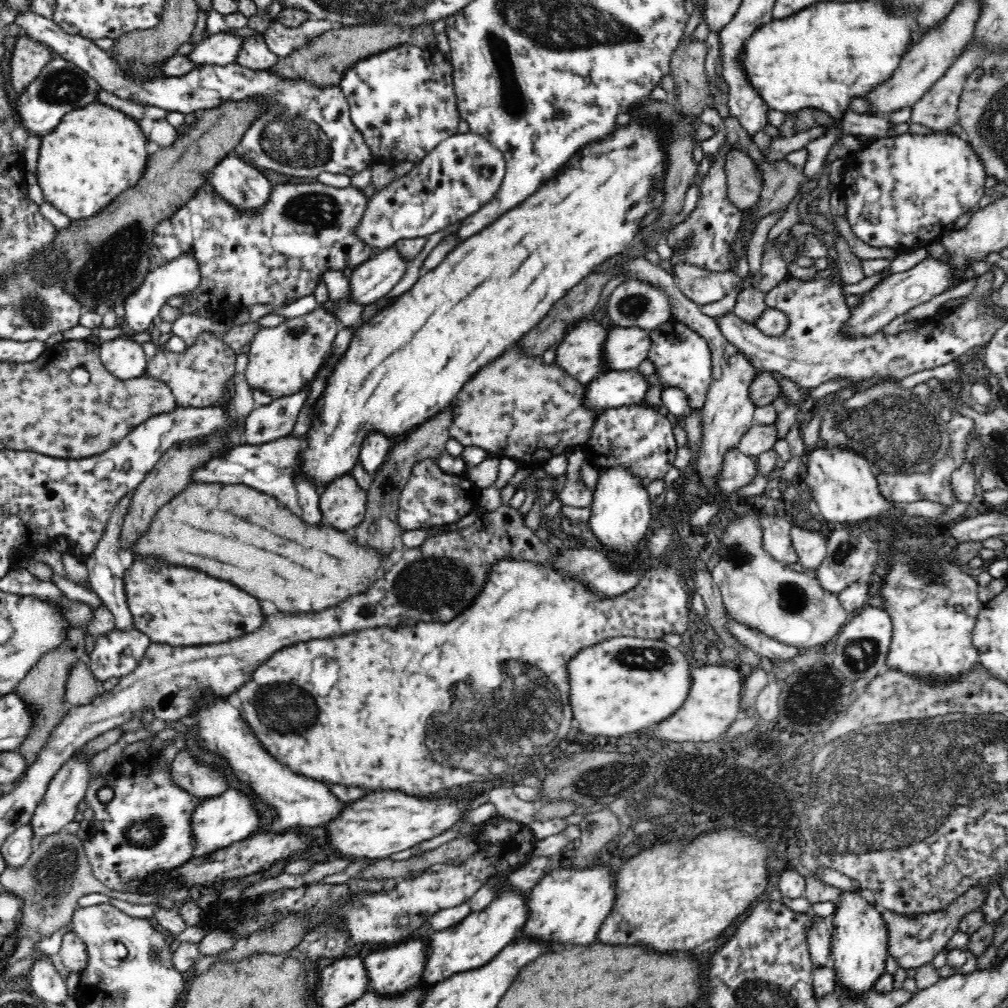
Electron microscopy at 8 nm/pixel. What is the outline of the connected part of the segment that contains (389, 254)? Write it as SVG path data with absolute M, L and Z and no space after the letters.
M395 245L376 249L370 260L349 271L350 297L363 305L376 303L402 280L409 266Z

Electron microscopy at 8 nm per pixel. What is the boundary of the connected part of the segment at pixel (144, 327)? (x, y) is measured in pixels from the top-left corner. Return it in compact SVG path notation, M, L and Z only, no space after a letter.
M182 251L177 257L167 261L152 268L142 286L123 303L125 319L130 328L136 331L149 331L158 322L157 316L162 306L166 306L172 296L194 292L202 282L200 264L198 258L194 257L194 251Z

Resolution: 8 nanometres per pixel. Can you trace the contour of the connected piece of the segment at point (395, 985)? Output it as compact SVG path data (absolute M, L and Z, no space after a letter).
M425 935L409 937L407 941L394 946L385 946L367 954L363 960L366 963L366 969L370 973L370 990L380 993L380 995L398 994L408 990L411 986L416 986L422 981L424 968L430 957L428 949L429 938Z

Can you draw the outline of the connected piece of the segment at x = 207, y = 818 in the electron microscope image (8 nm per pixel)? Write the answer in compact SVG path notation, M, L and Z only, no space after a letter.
M230 787L224 794L212 798L202 798L193 819L196 846L194 846L194 856L192 857L201 857L211 850L223 849L234 842L248 838L250 834L262 827L258 811L252 801L252 796L240 788Z

